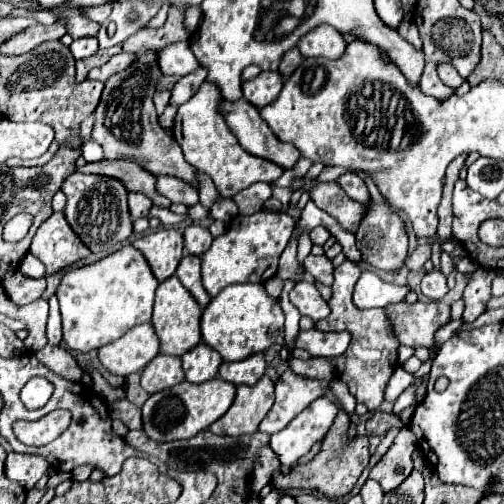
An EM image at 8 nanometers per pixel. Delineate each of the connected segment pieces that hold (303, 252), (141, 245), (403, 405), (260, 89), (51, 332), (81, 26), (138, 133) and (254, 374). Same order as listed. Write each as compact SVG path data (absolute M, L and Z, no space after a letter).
M303 233L301 239L299 239L299 247L297 247L297 261L299 261L299 265L301 265L301 271L305 271L305 269L303 269L303 261L305 261L305 257L311 253L311 247L313 247L313 243L311 243L309 235Z
M159 229L133 241L133 247L143 253L157 281L169 279L183 255L183 235L177 229Z
M427 375L425 377L419 377L411 387L407 387L401 395L399 395L399 399L395 401L395 405L393 405L393 413L395 415L399 415L403 409L407 409L407 407L415 407L417 405L417 389L421 387L421 383L427 379Z
M261 71L255 79L243 83L243 97L257 109L273 103L281 93L283 77L279 71Z
M55 295L49 299L47 343L51 343L51 345L59 345L61 343L61 315L59 315L59 305L57 305L57 297Z
M67 9L61 13L61 17L67 19L67 33L73 39L81 39L81 37L97 37L101 25L97 25L95 21L89 21L85 17L81 17L79 13L73 13L73 9Z
M147 51L137 55L137 61L133 65L109 77L101 101L93 111L95 115L93 139L103 147L105 159L127 159L141 165L155 177L173 175L183 181L189 181L189 185L199 189L197 169L193 169L193 165L185 161L183 151L173 139L173 135L165 133L157 123L153 93L157 91L157 81L161 77L163 73L157 65L157 51Z
M255 353L243 361L237 361L237 363L223 363L219 367L219 377L233 383L233 385L255 385L263 373L265 373L265 357L263 353Z

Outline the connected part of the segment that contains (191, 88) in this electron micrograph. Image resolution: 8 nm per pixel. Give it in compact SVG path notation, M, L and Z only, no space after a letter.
M199 69L199 71L195 71L195 73L191 73L191 75L181 77L181 79L175 83L175 87L171 89L171 101L169 101L169 105L179 107L179 105L183 105L185 101L189 101L189 99L197 93L197 89L199 89L199 85L205 81L205 77L207 77L207 71L205 71L205 69Z

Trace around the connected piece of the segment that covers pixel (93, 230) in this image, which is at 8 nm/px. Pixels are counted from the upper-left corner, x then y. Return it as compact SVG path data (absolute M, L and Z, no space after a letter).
M73 173L63 181L63 193L67 195L65 205L65 217L71 225L71 229L77 233L77 237L93 251L105 251L121 241L125 241L133 233L133 219L129 215L127 207L127 189L121 185L121 181L113 177L101 177L101 175L83 175Z

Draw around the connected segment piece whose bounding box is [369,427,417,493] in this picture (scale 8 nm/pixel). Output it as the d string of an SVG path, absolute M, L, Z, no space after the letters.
M403 427L383 459L371 469L369 477L377 479L385 493L397 489L397 485L401 485L401 481L405 481L405 477L413 471L411 453L415 451L415 441L417 439L409 427Z

